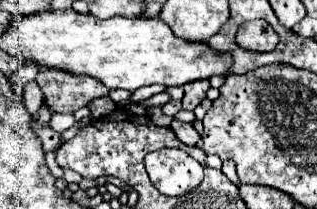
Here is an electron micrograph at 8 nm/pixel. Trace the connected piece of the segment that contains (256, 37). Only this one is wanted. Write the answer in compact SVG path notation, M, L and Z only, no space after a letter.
M253 19L239 27L237 43L253 51L271 51L279 43L279 35L263 19Z

